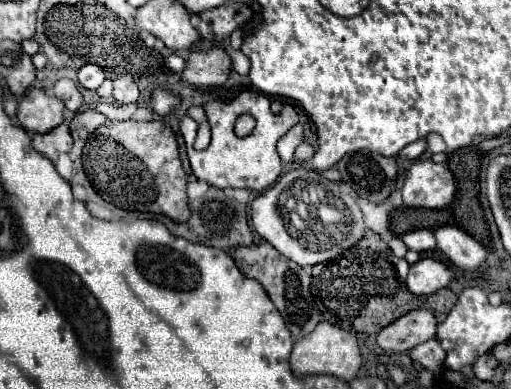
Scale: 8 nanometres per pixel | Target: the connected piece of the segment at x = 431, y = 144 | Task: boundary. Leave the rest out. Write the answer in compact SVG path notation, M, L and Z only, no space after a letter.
M430 133L429 135L427 135L426 139L427 139L426 151L432 154L445 152L446 145L440 135L436 133Z

